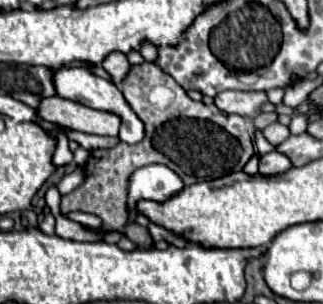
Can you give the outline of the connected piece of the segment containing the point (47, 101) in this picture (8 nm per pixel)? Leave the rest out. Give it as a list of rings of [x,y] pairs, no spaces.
[[[50,96],[42,98],[36,108],[38,120],[46,120],[70,130],[98,134],[98,136],[118,136],[120,130],[120,116],[114,112],[102,112],[94,108],[86,108],[84,104]]]

